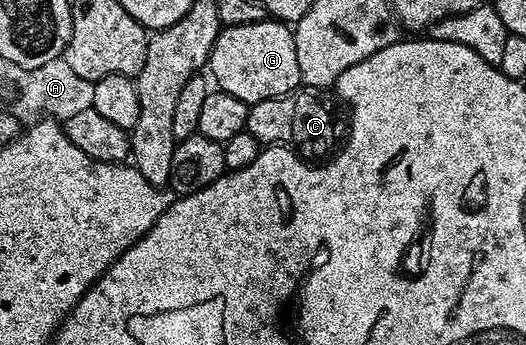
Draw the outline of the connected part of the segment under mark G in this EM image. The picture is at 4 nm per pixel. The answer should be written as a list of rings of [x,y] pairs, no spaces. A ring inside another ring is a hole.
[[[268,17],[236,27],[223,27],[211,50],[210,78],[220,91],[248,105],[287,95],[300,86],[295,32],[288,24]]]

